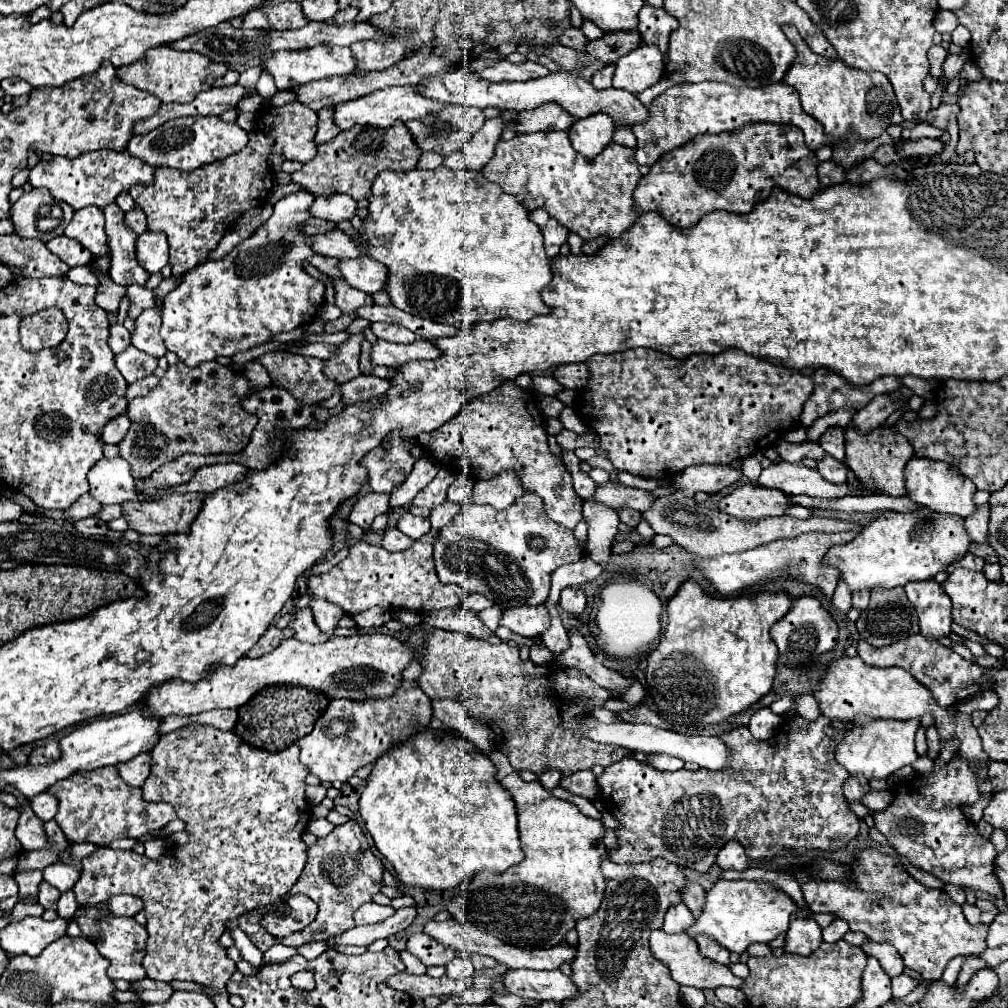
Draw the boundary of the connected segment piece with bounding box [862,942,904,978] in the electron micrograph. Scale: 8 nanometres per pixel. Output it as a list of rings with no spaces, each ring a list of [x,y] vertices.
[[[866,942],[862,946],[864,954],[876,958],[882,966],[882,970],[894,978],[894,976],[900,976],[902,970],[904,970],[904,962],[902,962],[902,956],[898,954],[898,950],[890,944],[874,944],[874,942]]]

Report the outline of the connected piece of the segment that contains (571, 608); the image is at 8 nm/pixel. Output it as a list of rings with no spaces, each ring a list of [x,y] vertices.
[[[564,588],[560,594],[560,606],[570,614],[580,614],[586,608],[586,596],[582,588]]]

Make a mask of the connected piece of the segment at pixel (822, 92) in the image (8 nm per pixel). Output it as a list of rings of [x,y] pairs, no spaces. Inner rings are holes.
[[[782,26],[782,32],[796,46],[796,62],[784,76],[784,82],[794,86],[800,94],[800,102],[806,114],[822,122],[824,130],[832,138],[846,138],[850,134],[860,134],[866,140],[878,138],[890,124],[902,124],[894,90],[890,80],[882,72],[864,72],[846,66],[840,58],[828,60],[814,54],[808,44],[800,38],[794,26]]]

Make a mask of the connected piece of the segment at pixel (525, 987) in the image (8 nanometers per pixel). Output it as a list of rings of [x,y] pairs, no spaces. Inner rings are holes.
[[[510,970],[502,978],[502,986],[506,992],[532,998],[532,1000],[556,1000],[562,1002],[566,998],[574,998],[578,988],[574,982],[564,976],[560,970]]]

